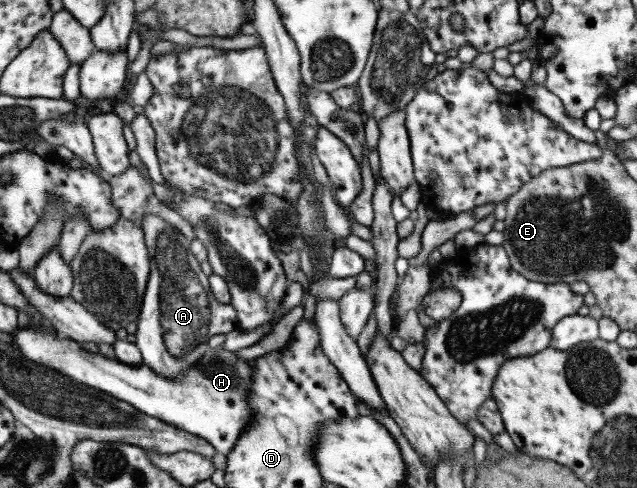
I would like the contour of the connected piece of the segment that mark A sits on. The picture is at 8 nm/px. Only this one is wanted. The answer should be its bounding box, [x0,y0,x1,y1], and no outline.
[131,215,238,379]

